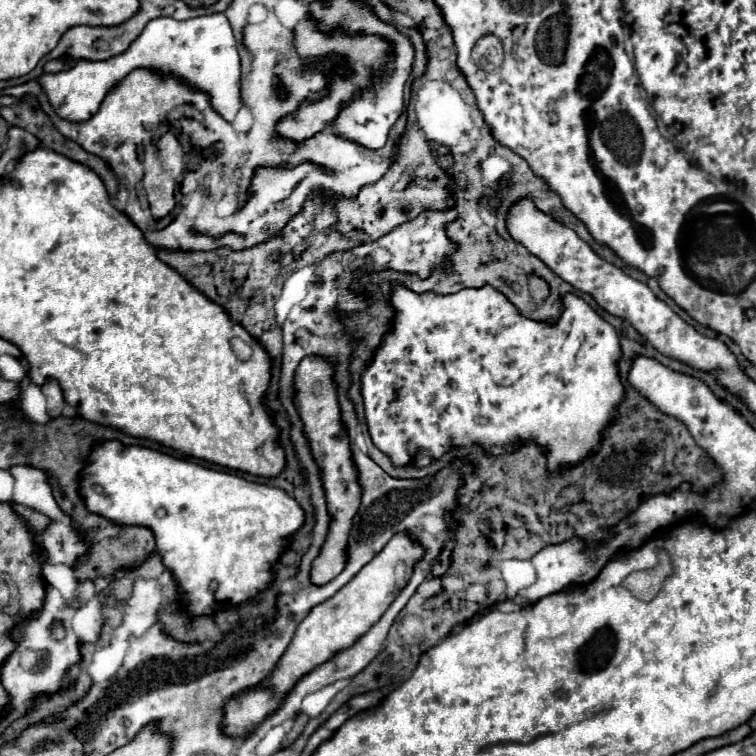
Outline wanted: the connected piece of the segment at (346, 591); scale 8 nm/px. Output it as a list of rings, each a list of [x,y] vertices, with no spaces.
[[[398,532],[392,536],[392,540],[384,546],[380,554],[376,554],[352,580],[346,584],[334,598],[318,604],[312,608],[312,612],[302,620],[302,624],[296,630],[294,640],[290,642],[286,654],[278,662],[276,670],[258,686],[252,688],[236,698],[232,698],[226,704],[226,734],[230,736],[246,736],[256,724],[260,724],[270,712],[278,708],[284,694],[292,690],[294,682],[302,678],[306,672],[316,668],[318,664],[330,660],[336,652],[342,648],[348,648],[360,638],[366,630],[370,630],[372,624],[378,622],[378,618],[388,610],[392,600],[402,592],[404,584],[412,578],[414,566],[424,558],[426,548],[410,534],[410,532]]]

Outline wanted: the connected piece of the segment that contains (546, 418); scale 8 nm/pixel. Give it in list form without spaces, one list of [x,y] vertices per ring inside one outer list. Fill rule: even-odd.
[[[394,286],[392,304],[398,310],[396,328],[394,328],[394,332],[386,334],[382,344],[376,348],[374,362],[362,374],[364,412],[366,412],[372,442],[392,458],[394,466],[402,466],[402,464],[412,462],[412,458],[416,454],[430,454],[434,458],[440,458],[450,448],[450,444],[454,444],[454,446],[470,446],[470,444],[478,442],[490,454],[506,454],[506,452],[510,452],[514,448],[514,442],[518,438],[532,440],[532,442],[540,444],[542,450],[546,452],[548,468],[552,472],[558,466],[574,466],[576,462],[580,462],[588,452],[598,448],[600,432],[602,432],[604,424],[608,424],[612,420],[616,404],[624,396],[624,388],[622,388],[622,384],[618,380],[618,366],[616,366],[616,360],[620,356],[620,342],[618,342],[616,330],[606,320],[602,320],[582,298],[578,298],[574,294],[566,294],[562,298],[562,302],[564,302],[564,312],[562,312],[560,320],[554,326],[550,326],[550,324],[534,322],[534,320],[528,320],[528,318],[520,316],[516,312],[516,308],[506,300],[506,296],[496,292],[490,286],[466,288],[466,290],[460,290],[458,294],[448,294],[448,296],[440,296],[440,294],[434,294],[434,292],[414,294],[414,292],[406,290],[406,288]]]

